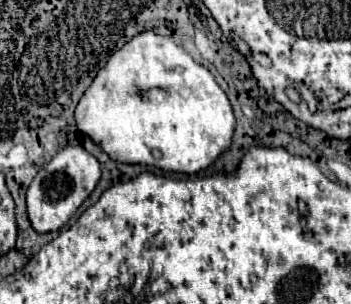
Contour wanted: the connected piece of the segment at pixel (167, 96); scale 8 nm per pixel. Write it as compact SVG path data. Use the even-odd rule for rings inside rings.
M153 32L139 34L109 58L107 66L81 96L75 120L77 128L99 144L101 150L115 162L157 166L161 170L185 174L195 174L211 166L221 152L231 148L235 134L231 102L215 82L213 74L205 66L197 64L171 38Z

